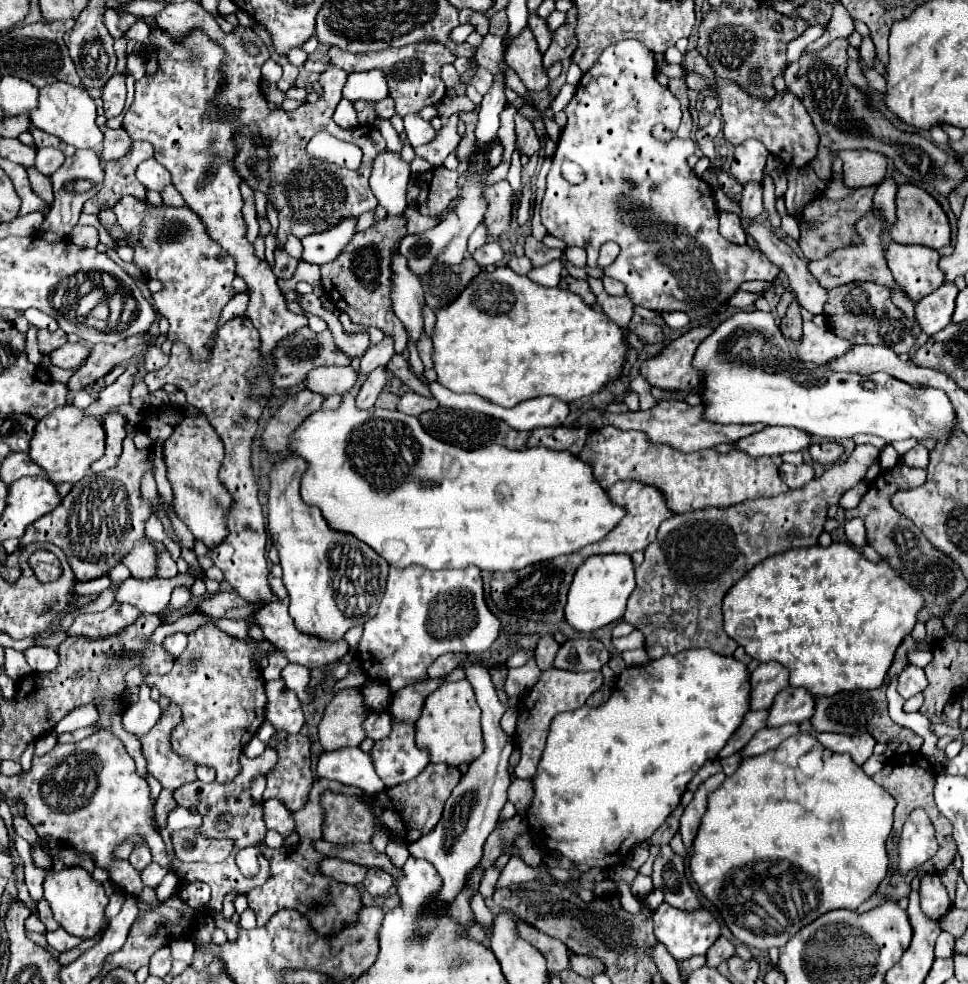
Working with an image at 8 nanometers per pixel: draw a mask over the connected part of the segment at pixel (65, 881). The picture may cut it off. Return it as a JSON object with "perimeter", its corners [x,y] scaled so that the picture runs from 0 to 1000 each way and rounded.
{"perimeter":[[[73,881],[65,883],[61,887],[51,887],[46,893],[46,914],[51,916],[57,936],[73,950],[84,952],[84,954],[96,954],[104,948],[108,948],[113,934],[108,932],[108,922],[113,918],[104,897],[100,897],[88,883],[84,881]]]}

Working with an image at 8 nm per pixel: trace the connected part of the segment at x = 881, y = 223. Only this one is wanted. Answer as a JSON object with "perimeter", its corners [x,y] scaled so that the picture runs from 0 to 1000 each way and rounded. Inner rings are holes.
{"perimeter":[[[916,182],[916,184],[908,186],[906,194],[902,198],[902,212],[883,227],[887,247],[879,247],[877,251],[863,253],[858,259],[836,267],[836,273],[838,273],[838,277],[842,279],[842,284],[848,292],[858,294],[858,292],[875,290],[875,288],[900,286],[900,288],[916,292],[918,296],[933,296],[933,292],[929,288],[925,288],[925,284],[923,284],[923,279],[920,279],[920,275],[914,267],[912,249],[910,249],[912,233],[920,233],[920,229],[925,227],[925,198],[927,198],[927,188],[925,188],[923,182]]]}

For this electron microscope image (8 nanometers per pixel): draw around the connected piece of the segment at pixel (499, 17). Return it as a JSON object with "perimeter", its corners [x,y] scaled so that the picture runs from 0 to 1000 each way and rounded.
{"perimeter":[[[520,9],[508,16],[505,23],[505,34],[521,38],[525,30],[523,10]]]}

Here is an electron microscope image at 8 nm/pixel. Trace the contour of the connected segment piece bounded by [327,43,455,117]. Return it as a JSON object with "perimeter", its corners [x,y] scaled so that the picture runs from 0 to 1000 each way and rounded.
{"perimeter":[[[429,44],[429,46],[414,48],[414,50],[404,48],[404,50],[387,52],[387,54],[358,54],[358,52],[350,52],[348,48],[342,48],[338,56],[340,56],[342,66],[352,68],[356,74],[394,70],[400,78],[402,99],[406,99],[408,113],[414,119],[423,115],[431,115],[433,111],[441,107],[454,105],[460,99],[458,82],[456,82],[456,68],[460,64],[470,62],[470,56],[462,48],[451,48],[451,44]]]}

